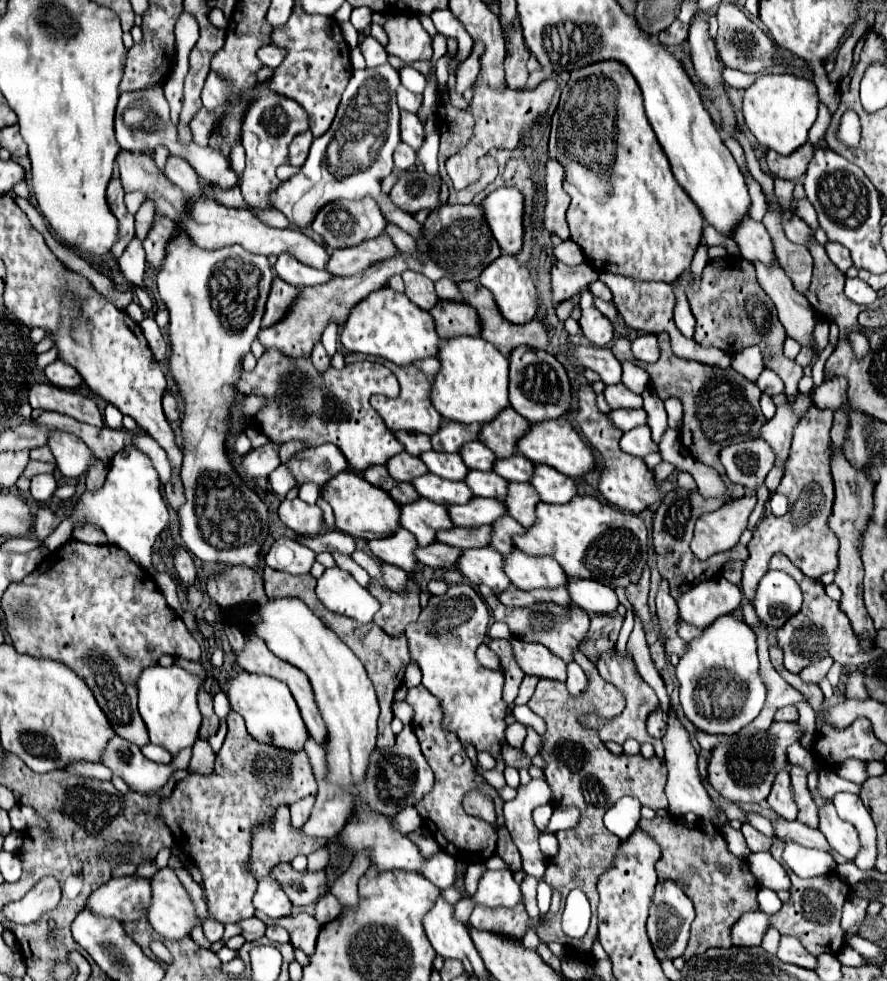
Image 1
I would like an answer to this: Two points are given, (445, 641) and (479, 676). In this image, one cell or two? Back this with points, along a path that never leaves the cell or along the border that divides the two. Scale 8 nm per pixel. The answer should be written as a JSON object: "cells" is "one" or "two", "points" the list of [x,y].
{"cells":"one","points":[[463,661]]}

